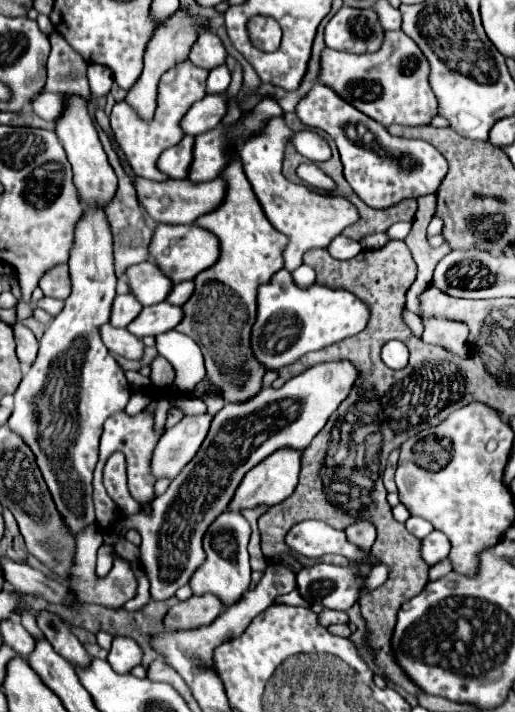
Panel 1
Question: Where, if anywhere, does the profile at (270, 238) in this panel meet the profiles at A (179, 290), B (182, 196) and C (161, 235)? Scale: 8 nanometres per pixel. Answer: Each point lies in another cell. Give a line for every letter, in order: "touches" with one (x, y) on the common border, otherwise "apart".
A: touches (190, 294)
B: touches (218, 204)
C: touches (217, 248)

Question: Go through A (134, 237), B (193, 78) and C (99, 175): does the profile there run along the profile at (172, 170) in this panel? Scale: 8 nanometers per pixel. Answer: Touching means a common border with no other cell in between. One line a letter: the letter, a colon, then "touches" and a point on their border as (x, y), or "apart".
A: apart
B: touches (161, 153)
C: apart

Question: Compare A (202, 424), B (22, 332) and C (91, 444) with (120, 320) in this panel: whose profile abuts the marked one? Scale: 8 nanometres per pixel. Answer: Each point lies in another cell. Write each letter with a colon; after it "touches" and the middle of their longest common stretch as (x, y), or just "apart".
A: apart
B: apart
C: touches (110, 309)

